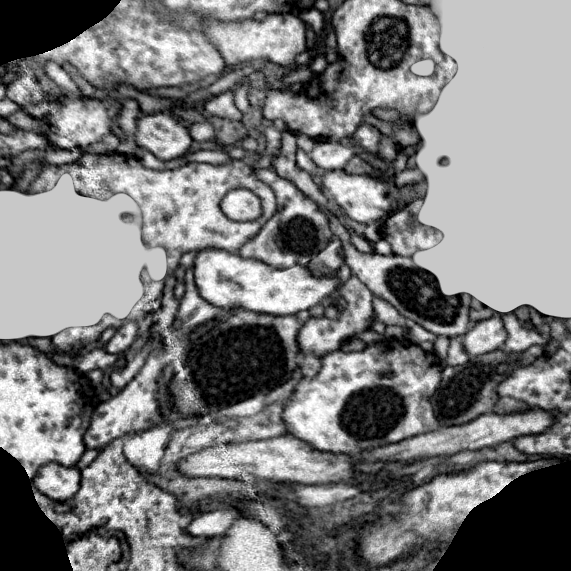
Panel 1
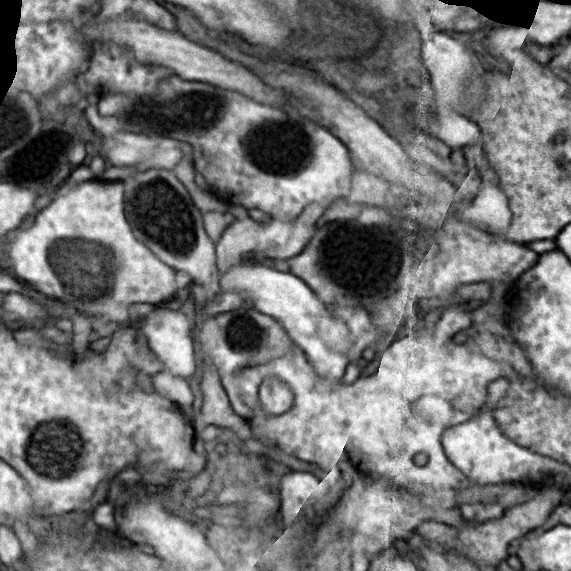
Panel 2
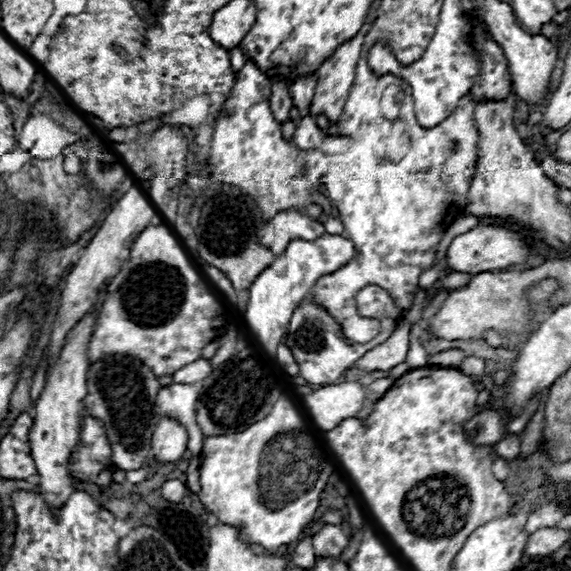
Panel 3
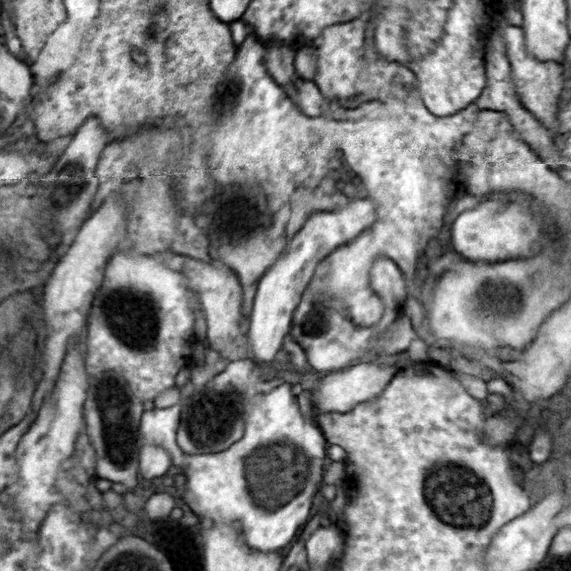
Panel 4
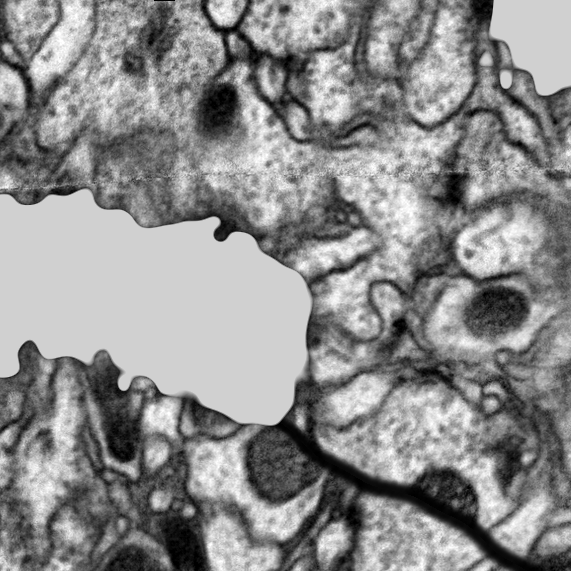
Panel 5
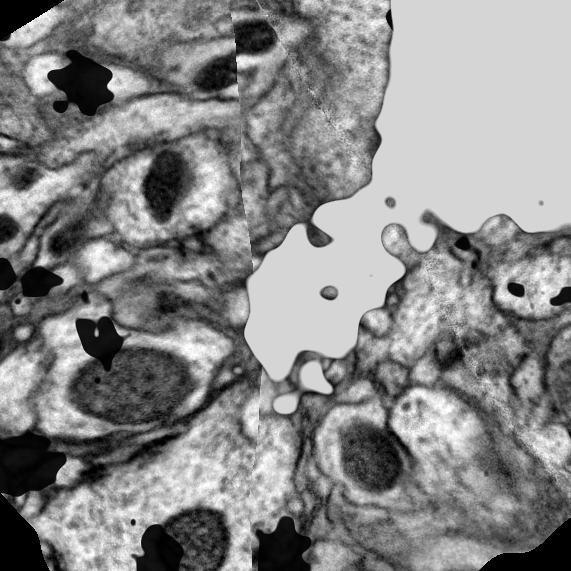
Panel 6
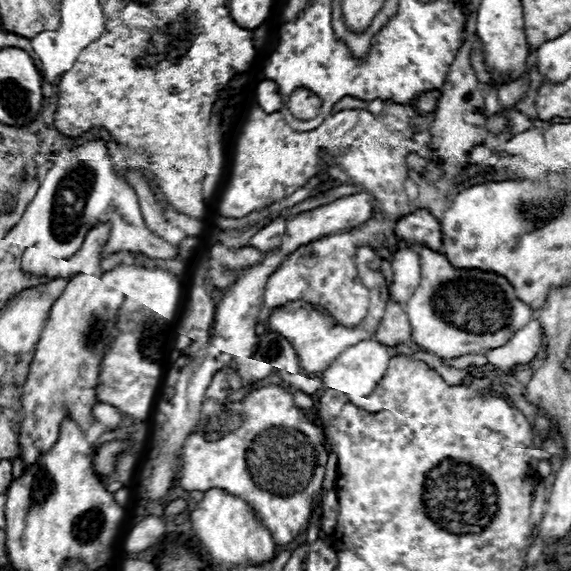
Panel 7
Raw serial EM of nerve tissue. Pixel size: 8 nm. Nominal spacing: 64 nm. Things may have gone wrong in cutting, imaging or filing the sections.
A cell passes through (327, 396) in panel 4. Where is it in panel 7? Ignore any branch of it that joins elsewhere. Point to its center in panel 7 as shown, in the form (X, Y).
(356, 373)

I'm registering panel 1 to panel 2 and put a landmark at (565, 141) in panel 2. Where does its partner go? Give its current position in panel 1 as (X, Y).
(121, 554)

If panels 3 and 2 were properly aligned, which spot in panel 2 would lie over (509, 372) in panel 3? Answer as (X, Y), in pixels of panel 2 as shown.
(170, 514)

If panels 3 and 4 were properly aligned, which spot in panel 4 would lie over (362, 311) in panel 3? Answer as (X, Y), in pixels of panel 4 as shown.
(370, 285)

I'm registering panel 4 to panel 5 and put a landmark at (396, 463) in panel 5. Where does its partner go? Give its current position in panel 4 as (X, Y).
(405, 445)

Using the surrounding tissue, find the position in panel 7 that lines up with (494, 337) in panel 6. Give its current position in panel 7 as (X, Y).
(443, 121)

